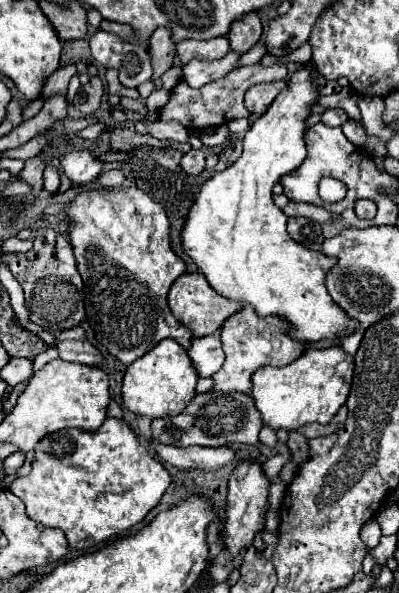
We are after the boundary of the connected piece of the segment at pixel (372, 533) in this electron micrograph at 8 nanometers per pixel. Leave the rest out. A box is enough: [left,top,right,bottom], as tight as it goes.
[360,521,382,549]

